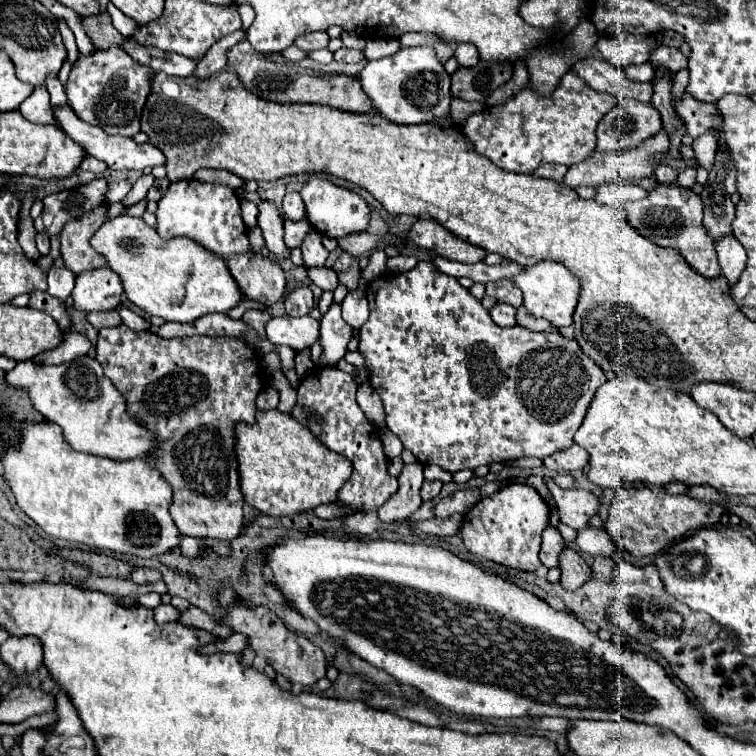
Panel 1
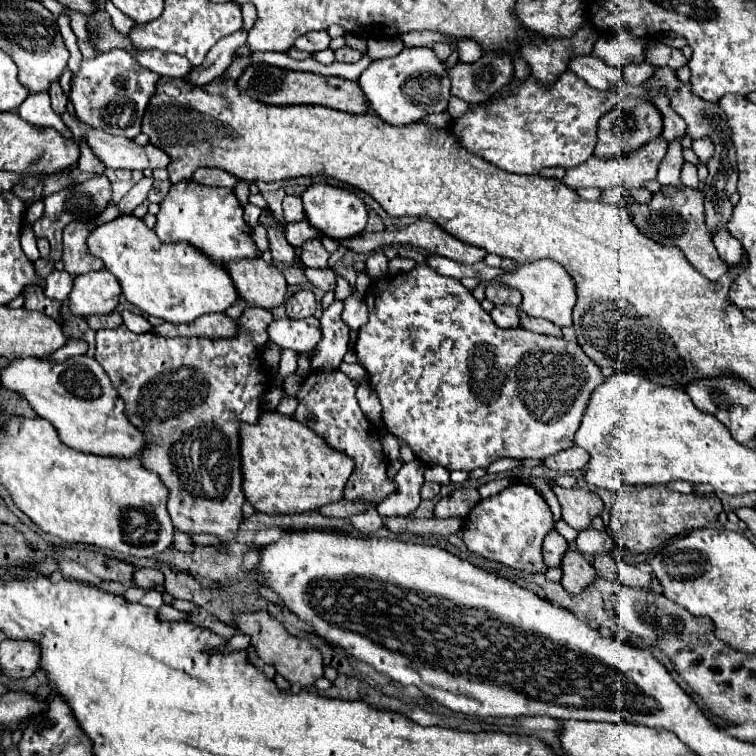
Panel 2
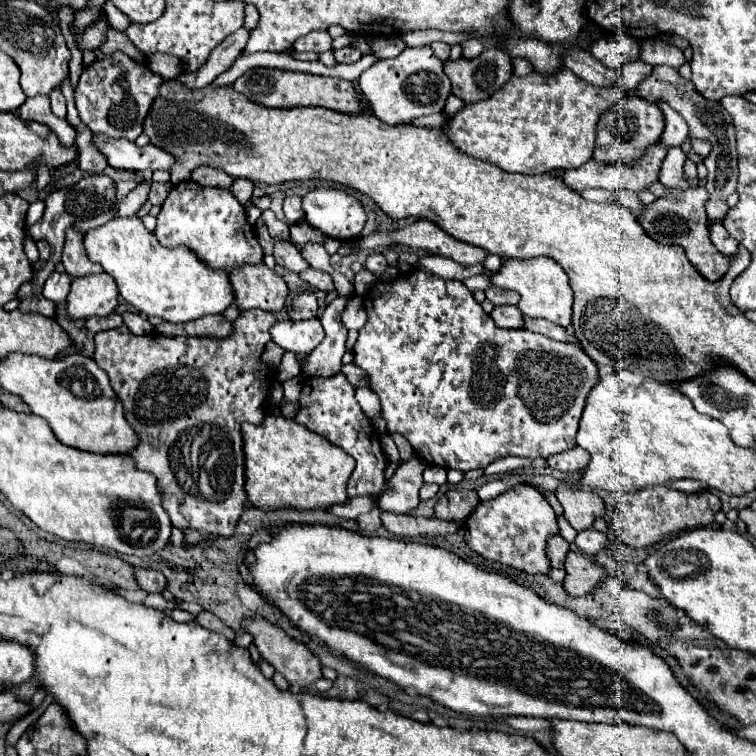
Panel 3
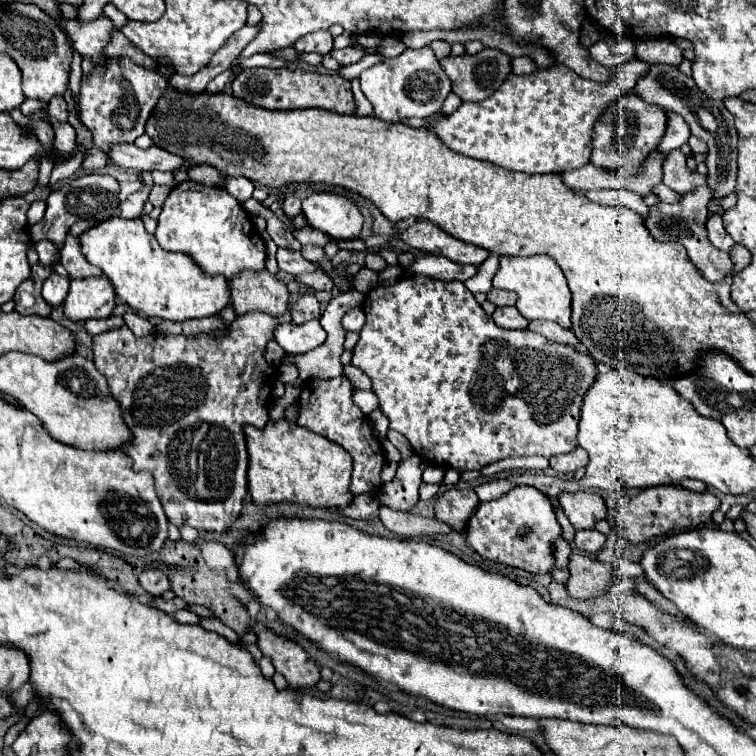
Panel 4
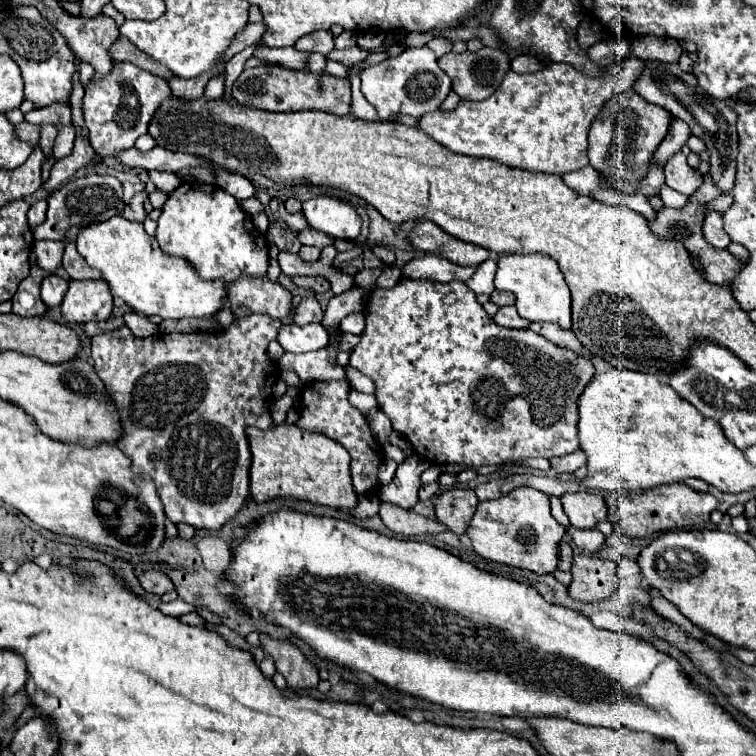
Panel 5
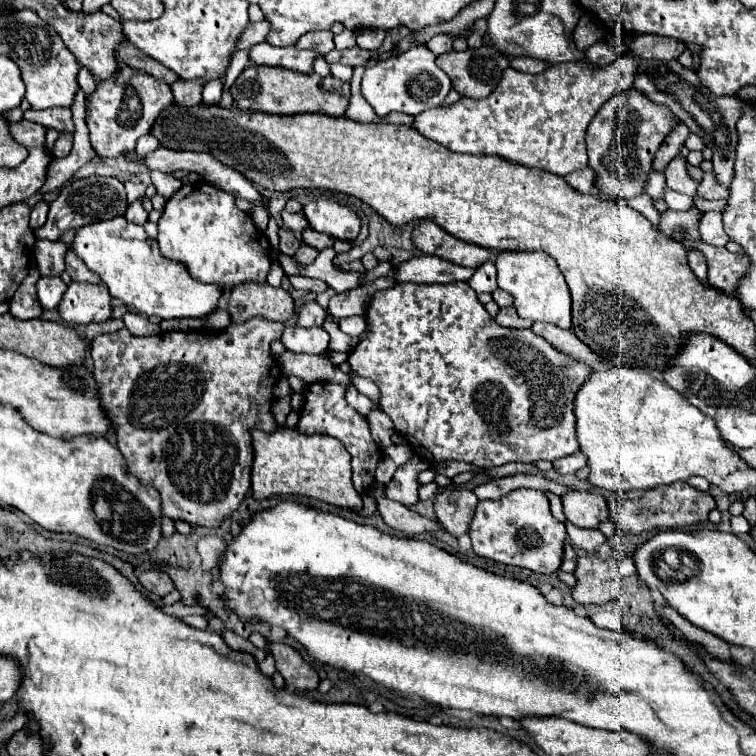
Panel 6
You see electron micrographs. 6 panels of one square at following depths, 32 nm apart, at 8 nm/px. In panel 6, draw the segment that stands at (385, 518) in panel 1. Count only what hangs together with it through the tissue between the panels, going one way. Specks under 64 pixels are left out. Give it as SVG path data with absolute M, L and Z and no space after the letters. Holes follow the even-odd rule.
M414 456L406 464L398 466L390 484L384 486L384 496L394 500L394 502L400 502L402 506L416 504L418 502L418 486L420 486L418 474L426 468L430 468L430 464L418 456Z

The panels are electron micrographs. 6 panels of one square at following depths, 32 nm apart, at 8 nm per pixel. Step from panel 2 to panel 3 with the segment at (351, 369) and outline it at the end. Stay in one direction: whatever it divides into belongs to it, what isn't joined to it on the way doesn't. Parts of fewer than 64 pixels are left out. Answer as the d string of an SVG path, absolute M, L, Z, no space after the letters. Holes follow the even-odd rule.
M344 364L342 366L342 372L346 374L348 380L352 380L354 386L368 386L368 378L366 378L364 370L358 368L356 364Z

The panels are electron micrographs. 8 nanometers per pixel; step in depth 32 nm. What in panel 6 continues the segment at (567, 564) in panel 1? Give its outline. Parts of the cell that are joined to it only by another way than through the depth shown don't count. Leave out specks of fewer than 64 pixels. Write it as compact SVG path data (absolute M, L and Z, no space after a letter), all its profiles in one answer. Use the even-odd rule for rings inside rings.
M578 556L574 576L576 586L572 586L572 598L580 604L604 604L620 594L622 576L616 560Z

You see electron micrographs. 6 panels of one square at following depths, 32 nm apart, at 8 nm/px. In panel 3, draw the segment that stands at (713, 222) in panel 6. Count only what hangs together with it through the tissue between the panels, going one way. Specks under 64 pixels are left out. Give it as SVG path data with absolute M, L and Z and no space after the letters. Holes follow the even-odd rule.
M720 222L712 224L712 228L710 228L710 240L718 248L718 252L724 252L724 256L730 258L730 260L738 252L738 242L726 232L726 228Z

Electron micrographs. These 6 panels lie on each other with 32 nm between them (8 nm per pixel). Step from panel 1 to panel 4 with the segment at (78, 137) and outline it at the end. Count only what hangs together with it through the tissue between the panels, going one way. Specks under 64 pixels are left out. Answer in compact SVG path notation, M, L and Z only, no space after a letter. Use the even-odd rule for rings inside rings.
M116 144L116 148L108 148L108 158L112 160L114 166L126 168L126 170L174 170L184 164L180 156L170 154L158 146L150 148L138 148L134 144Z

